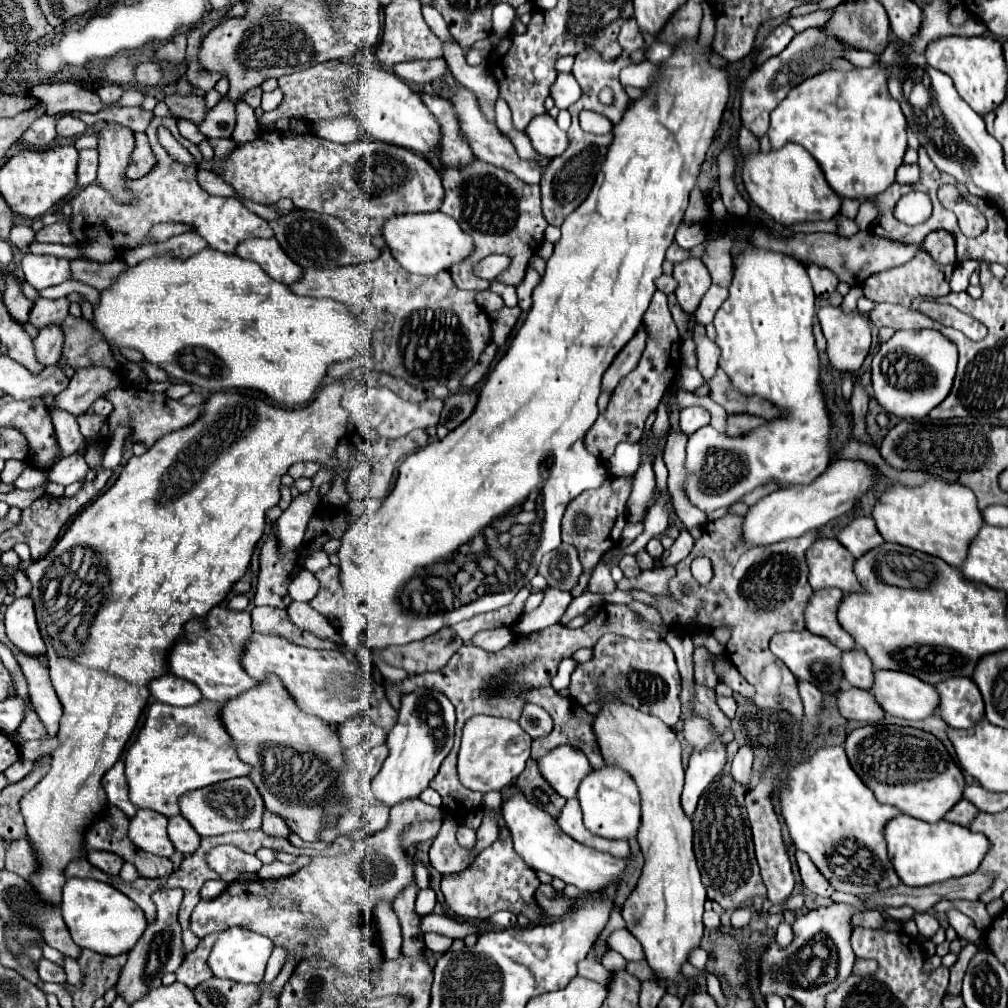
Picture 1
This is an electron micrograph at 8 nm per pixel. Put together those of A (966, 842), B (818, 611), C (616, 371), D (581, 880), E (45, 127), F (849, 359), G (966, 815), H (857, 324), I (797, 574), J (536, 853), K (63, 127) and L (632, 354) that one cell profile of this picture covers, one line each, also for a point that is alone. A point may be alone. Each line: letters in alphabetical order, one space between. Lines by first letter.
A
B
C L
D J
E
F H
G
I
K

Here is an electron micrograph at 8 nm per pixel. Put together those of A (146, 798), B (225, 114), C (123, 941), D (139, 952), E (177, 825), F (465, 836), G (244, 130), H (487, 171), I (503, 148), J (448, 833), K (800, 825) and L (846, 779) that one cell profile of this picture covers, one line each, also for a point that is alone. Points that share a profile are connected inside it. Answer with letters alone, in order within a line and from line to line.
A
B
C
D
E
F
G
H
I
J
K L

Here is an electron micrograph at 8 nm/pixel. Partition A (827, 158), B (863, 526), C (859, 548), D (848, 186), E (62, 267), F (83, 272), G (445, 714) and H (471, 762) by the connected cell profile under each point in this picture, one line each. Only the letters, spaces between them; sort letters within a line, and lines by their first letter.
A D
B C
E
F
G
H

